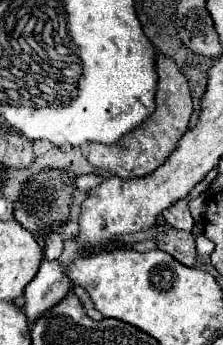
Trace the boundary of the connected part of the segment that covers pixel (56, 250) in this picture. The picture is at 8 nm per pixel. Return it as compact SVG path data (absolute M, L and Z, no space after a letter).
M52 233L48 239L46 239L46 245L44 245L44 251L46 251L46 259L58 259L58 255L60 255L60 251L62 251L62 243L60 243L62 239L58 237L58 233Z

